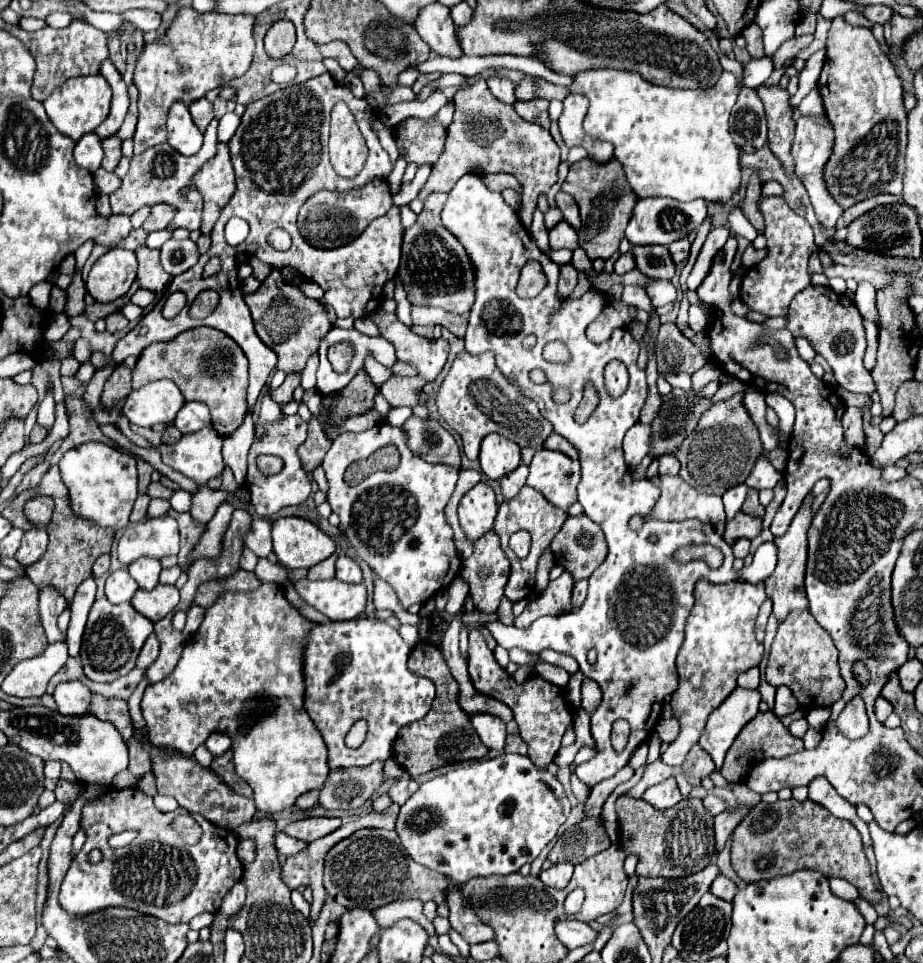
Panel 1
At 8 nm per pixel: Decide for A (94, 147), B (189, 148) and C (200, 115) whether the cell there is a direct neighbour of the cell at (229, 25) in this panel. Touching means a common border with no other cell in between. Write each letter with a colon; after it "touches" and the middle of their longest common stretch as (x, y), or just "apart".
A: apart
B: touches (167, 115)
C: touches (196, 100)

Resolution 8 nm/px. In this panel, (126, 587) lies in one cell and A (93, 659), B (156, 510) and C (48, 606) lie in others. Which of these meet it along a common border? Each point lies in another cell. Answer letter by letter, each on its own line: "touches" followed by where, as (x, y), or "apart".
A: touches (117, 603)
B: apart
C: apart

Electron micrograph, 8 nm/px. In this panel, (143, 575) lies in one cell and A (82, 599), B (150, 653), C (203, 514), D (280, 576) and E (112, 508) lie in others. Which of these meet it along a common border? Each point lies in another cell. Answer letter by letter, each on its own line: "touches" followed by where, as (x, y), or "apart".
A: apart
B: apart
C: apart
D: apart
E: apart

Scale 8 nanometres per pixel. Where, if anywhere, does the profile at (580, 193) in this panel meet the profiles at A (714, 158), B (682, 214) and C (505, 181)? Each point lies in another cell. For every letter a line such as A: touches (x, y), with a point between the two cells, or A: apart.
A: touches (625, 177)
B: touches (629, 217)
C: apart

